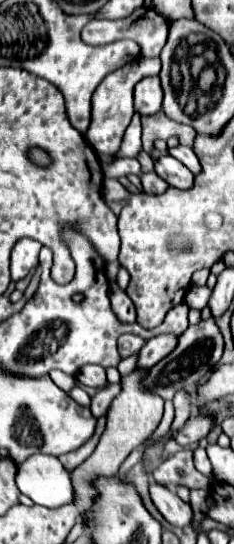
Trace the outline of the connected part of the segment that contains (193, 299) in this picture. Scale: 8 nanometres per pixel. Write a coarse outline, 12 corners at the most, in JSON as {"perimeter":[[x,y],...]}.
{"perimeter":[[190,287],[186,303],[202,311],[208,305],[208,287]]}

